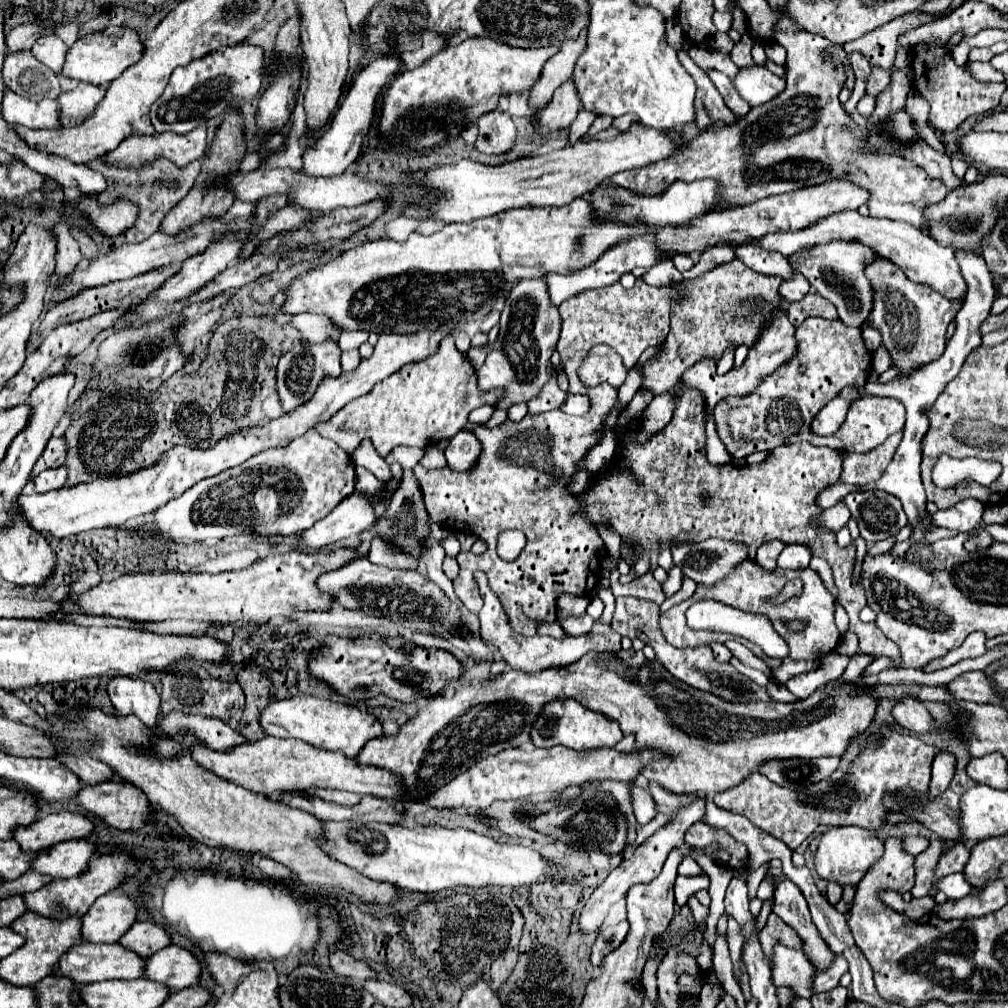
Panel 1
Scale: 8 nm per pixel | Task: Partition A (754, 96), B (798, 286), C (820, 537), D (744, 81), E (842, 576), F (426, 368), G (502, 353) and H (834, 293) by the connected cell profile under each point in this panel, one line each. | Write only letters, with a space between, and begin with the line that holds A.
A D
B
C E
F
G
H

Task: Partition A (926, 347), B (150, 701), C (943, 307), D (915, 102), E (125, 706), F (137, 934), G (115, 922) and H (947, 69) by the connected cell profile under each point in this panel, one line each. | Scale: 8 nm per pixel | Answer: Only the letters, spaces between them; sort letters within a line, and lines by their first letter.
A C
B E
D
F
G
H

